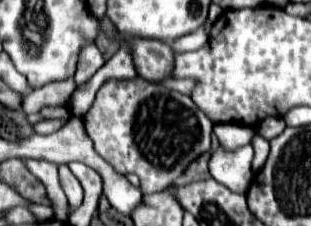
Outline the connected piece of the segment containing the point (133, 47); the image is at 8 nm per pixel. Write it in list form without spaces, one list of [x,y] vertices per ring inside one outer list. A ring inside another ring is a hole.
[[[126,38],[138,76],[148,82],[168,78],[168,66],[172,66],[172,48],[166,42],[152,38]]]

